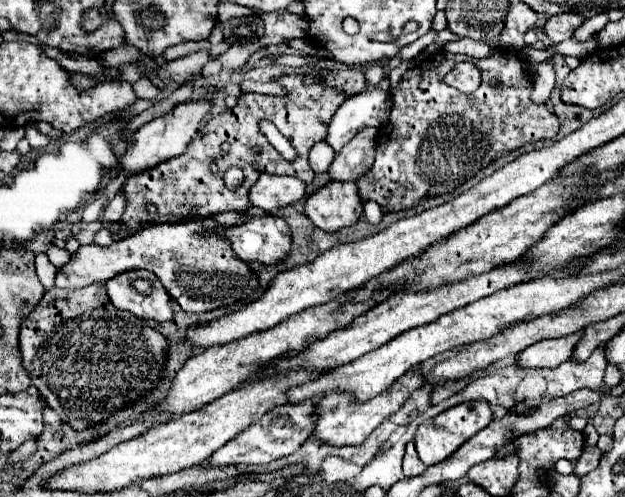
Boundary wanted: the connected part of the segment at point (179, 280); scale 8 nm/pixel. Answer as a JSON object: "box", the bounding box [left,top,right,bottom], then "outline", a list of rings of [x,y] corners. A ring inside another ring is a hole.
{"box":[56,219,260,313],"outline":[[[186,219],[178,223],[148,225],[136,235],[116,241],[110,247],[84,245],[78,249],[72,261],[56,273],[56,287],[80,289],[98,281],[106,283],[118,273],[146,269],[160,279],[168,295],[186,313],[206,313],[236,301],[248,301],[260,285],[256,271],[232,253],[230,241],[216,235],[216,231],[222,227],[224,225],[212,219]],[[206,231],[210,235],[204,235]]]}

